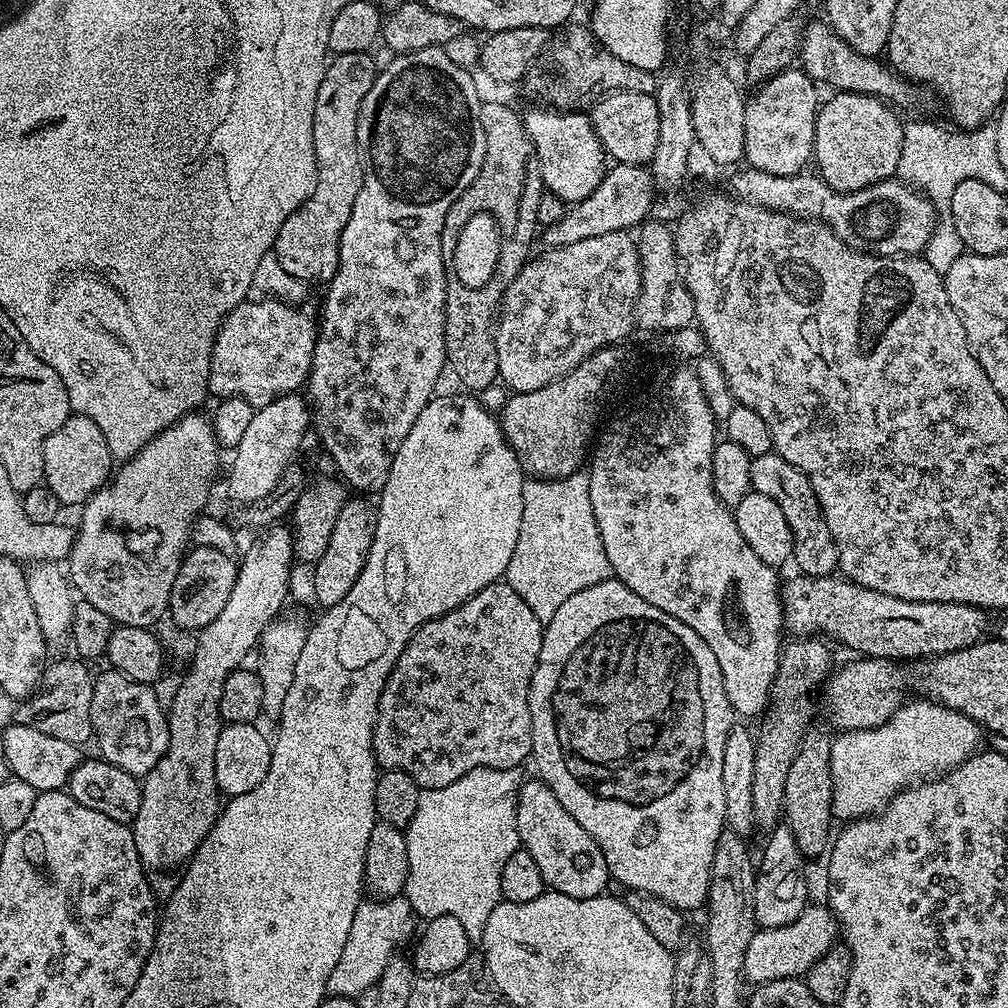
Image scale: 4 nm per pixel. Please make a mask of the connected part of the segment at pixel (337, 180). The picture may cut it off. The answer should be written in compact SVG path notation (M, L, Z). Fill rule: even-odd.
M342 52L329 59L324 75L319 77L316 97L311 101L314 106L314 154L316 155L316 185L310 198L297 212L290 214L286 222L282 222L282 230L278 230L278 238L274 251L278 262L294 278L311 282L321 280L327 282L334 278L340 261L340 239L342 230L346 230L346 222L350 222L350 210L354 210L354 198L358 198L358 190L362 190L364 181L364 162L358 142L358 114L362 110L362 102L366 94L370 94L370 86L374 86L378 64L371 60L368 52Z

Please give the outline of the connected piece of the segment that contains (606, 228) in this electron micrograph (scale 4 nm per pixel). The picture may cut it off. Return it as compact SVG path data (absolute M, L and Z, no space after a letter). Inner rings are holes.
M613 163L605 171L602 182L584 200L577 200L563 218L543 229L545 245L557 248L582 238L598 238L602 234L635 229L649 219L654 201L651 171L638 164Z

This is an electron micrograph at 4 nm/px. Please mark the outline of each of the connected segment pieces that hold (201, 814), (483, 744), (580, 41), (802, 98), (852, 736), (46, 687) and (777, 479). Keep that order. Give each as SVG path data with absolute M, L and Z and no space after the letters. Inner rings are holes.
M272 526L261 536L260 544L250 545L244 561L239 561L234 590L230 590L222 614L199 629L192 669L177 686L172 705L166 708L168 749L158 766L142 780L142 806L138 806L138 818L130 827L148 885L160 898L171 896L184 877L188 861L220 814L222 796L214 778L214 750L222 727L220 703L226 678L247 661L248 651L257 647L264 629L285 611L284 603L290 600L288 587L296 560L292 529Z
M497 582L478 590L478 594L462 602L462 606L422 625L402 650L380 695L380 717L376 719L376 733L372 739L377 765L384 770L410 774L410 778L414 778L414 782L424 790L450 786L450 782L458 782L458 778L462 778L475 768L520 768L523 760L527 761L532 755L532 719L528 699L538 654L542 650L543 637L542 621L536 617L534 610L530 610L530 606L526 606L526 602L522 602L522 598L518 598L518 594L506 582Z
M573 23L559 33L560 40L553 39L543 54L525 74L522 87L537 96L541 105L562 112L584 112L609 92L631 90L642 94L653 94L658 83L657 77L646 70L638 70L622 58L614 58L598 42L591 27Z
M793 66L776 76L769 76L763 84L755 89L753 96L747 97L744 105L744 125L746 126L746 142L744 143L744 160L747 167L757 168L766 174L779 176L799 176L809 167L813 159L812 143L816 137L816 100L817 81L811 80L804 73L803 67Z
M912 698L901 704L897 712L882 726L853 732L841 731L833 739L830 750L833 817L840 822L851 822L860 820L863 816L875 816L904 789L942 776L976 755L981 747L980 735L982 735L980 725L966 718L966 714L923 698Z
M83 659L60 660L49 663L44 669L44 677L40 679L39 689L27 700L17 703L15 723L25 724L34 730L42 730L42 734L50 734L50 738L63 738L65 742L74 742L84 746L93 739L90 722L90 698L94 683L93 673L88 673L89 665Z
M776 451L752 457L750 466L751 491L766 494L766 498L774 498L778 506L782 506L782 514L786 514L786 522L790 522L792 531L792 560L799 571L806 576L831 576L838 568L838 550L834 546L834 538L830 534L830 526L826 526L826 518L820 509L818 498L802 470L798 466L790 466L786 458Z

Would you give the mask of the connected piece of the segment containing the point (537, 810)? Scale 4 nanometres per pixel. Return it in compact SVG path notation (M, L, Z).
M525 779L521 783L516 813L521 845L530 854L530 858L534 858L545 885L551 891L566 894L570 898L594 898L607 889L604 887L610 884L610 877L606 858L602 858L602 850L598 842L594 842L594 838L590 838L590 834L586 834L586 830L578 826L578 821L566 811L566 806L562 806L562 802L558 802L558 798L554 798L554 790L550 790L550 786L546 786L543 780Z

